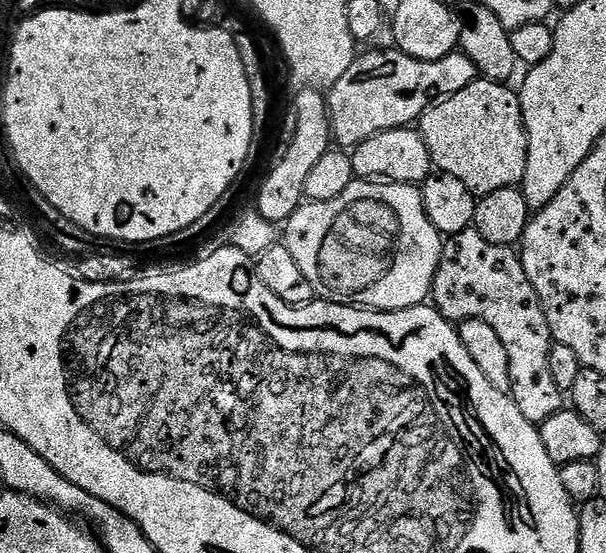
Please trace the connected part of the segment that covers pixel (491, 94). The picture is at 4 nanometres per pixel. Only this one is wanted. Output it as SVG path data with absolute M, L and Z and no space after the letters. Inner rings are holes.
M477 79L469 83L465 91L457 91L457 95L449 95L436 101L417 122L417 131L423 136L432 166L438 172L461 179L461 183L465 183L465 187L469 187L476 198L489 195L493 191L513 189L523 183L527 162L527 132L523 126L518 92L514 88L510 89L511 87L501 81Z

